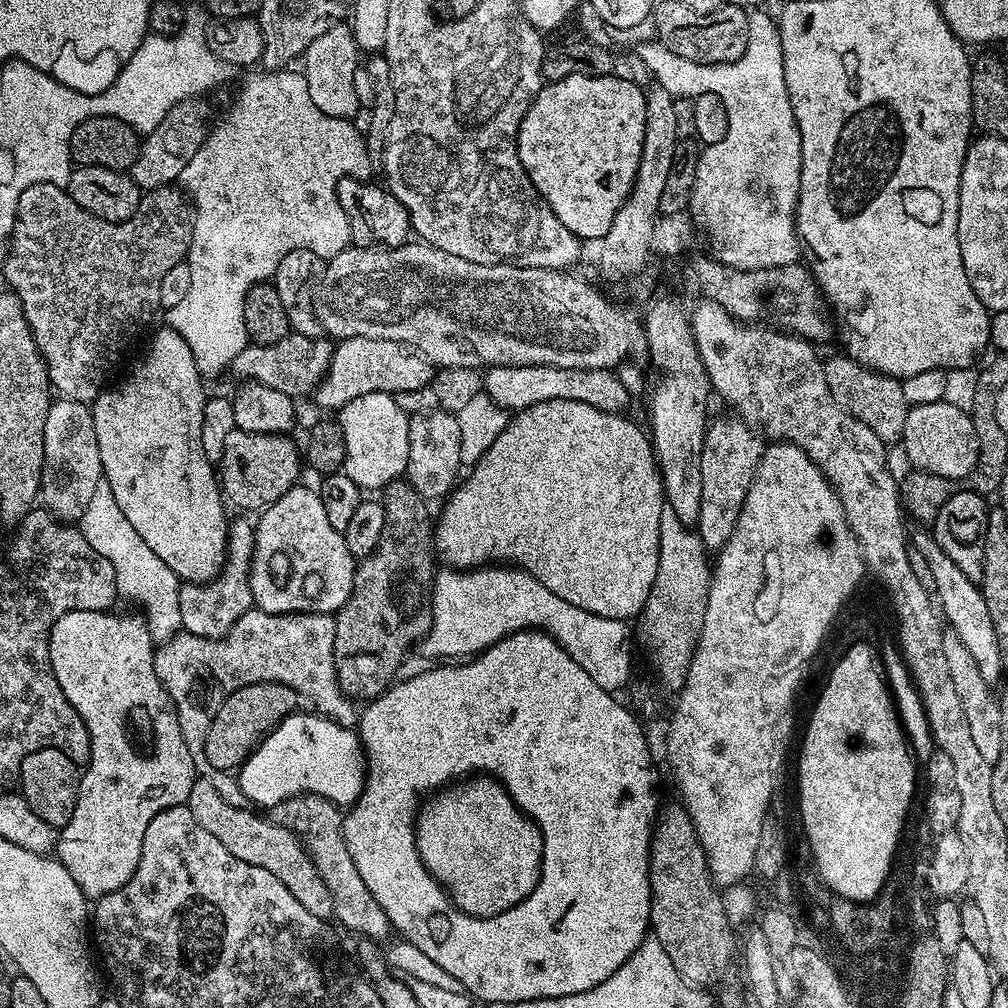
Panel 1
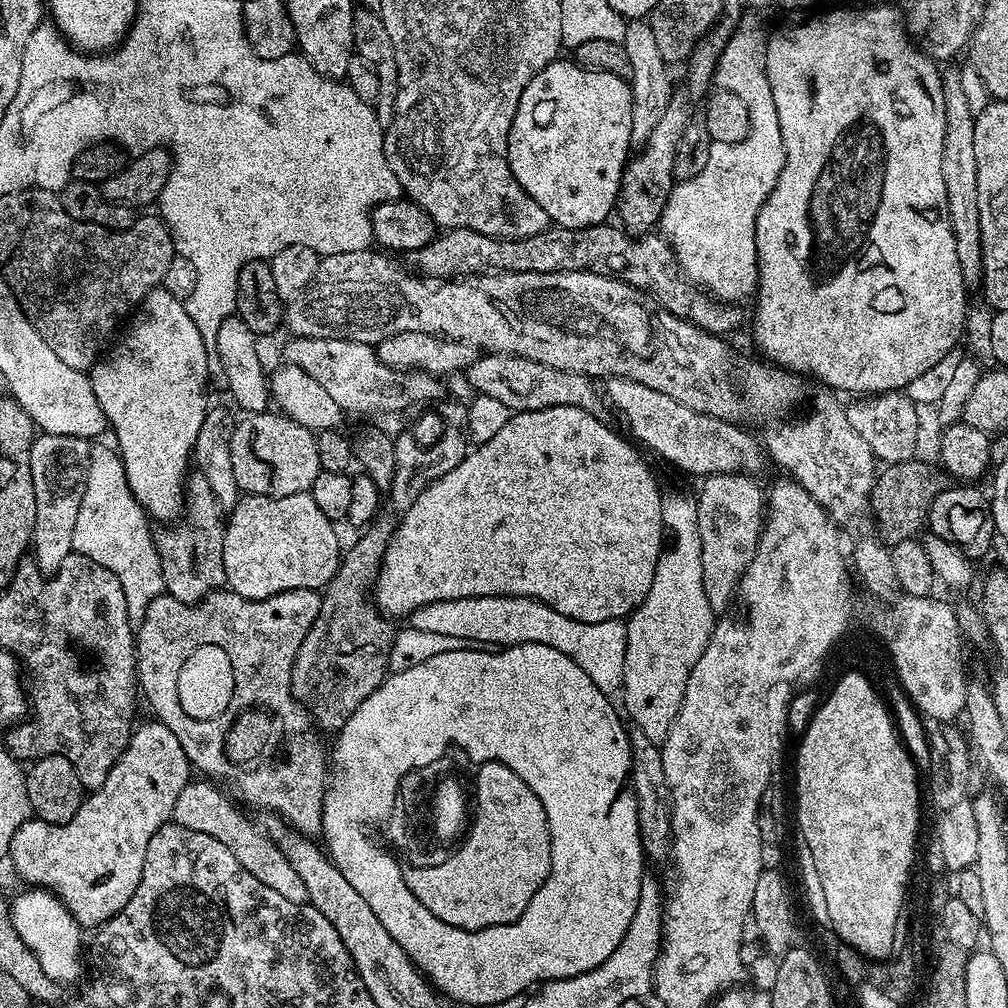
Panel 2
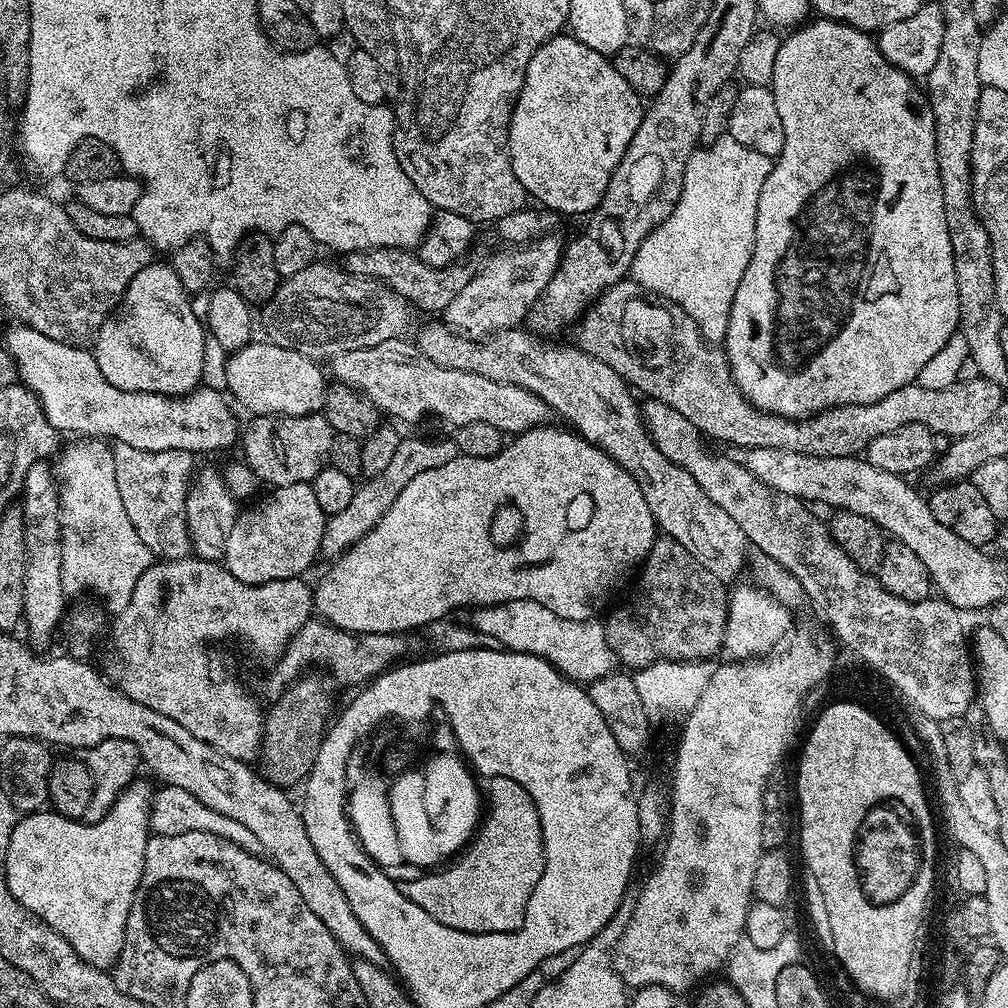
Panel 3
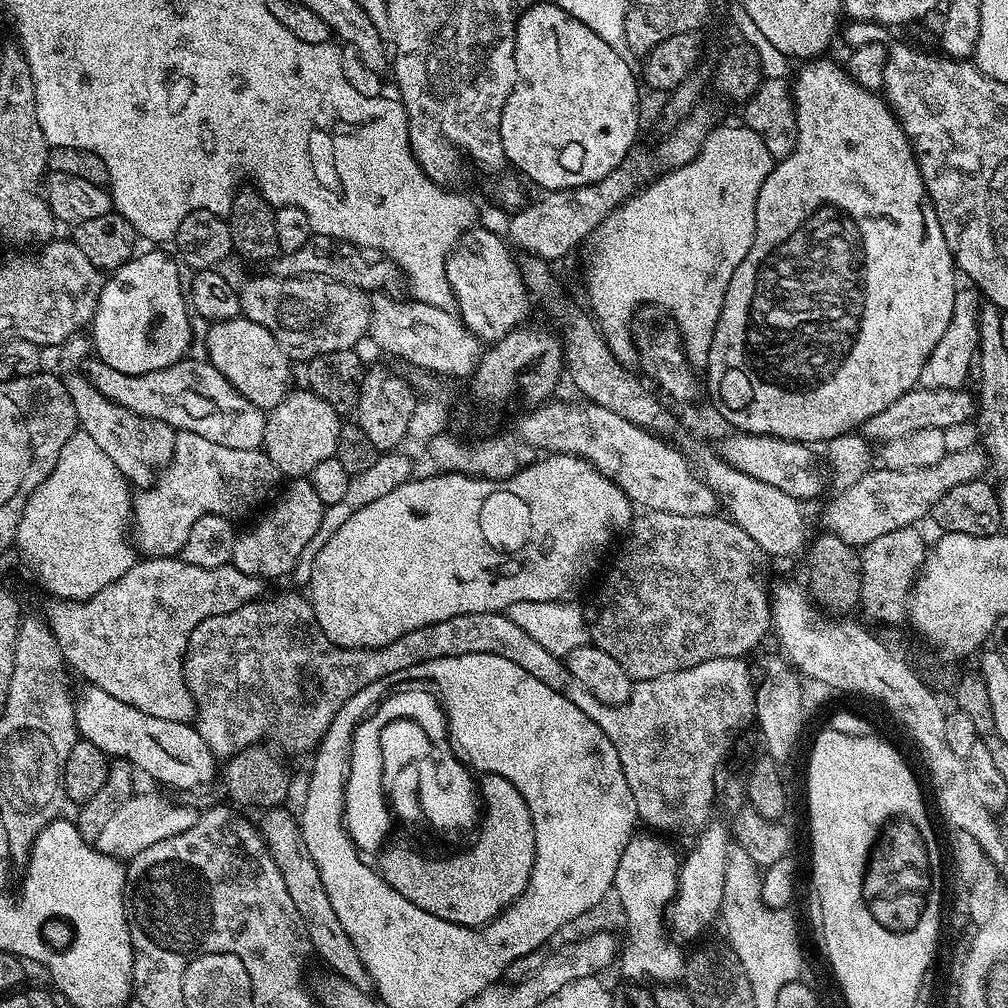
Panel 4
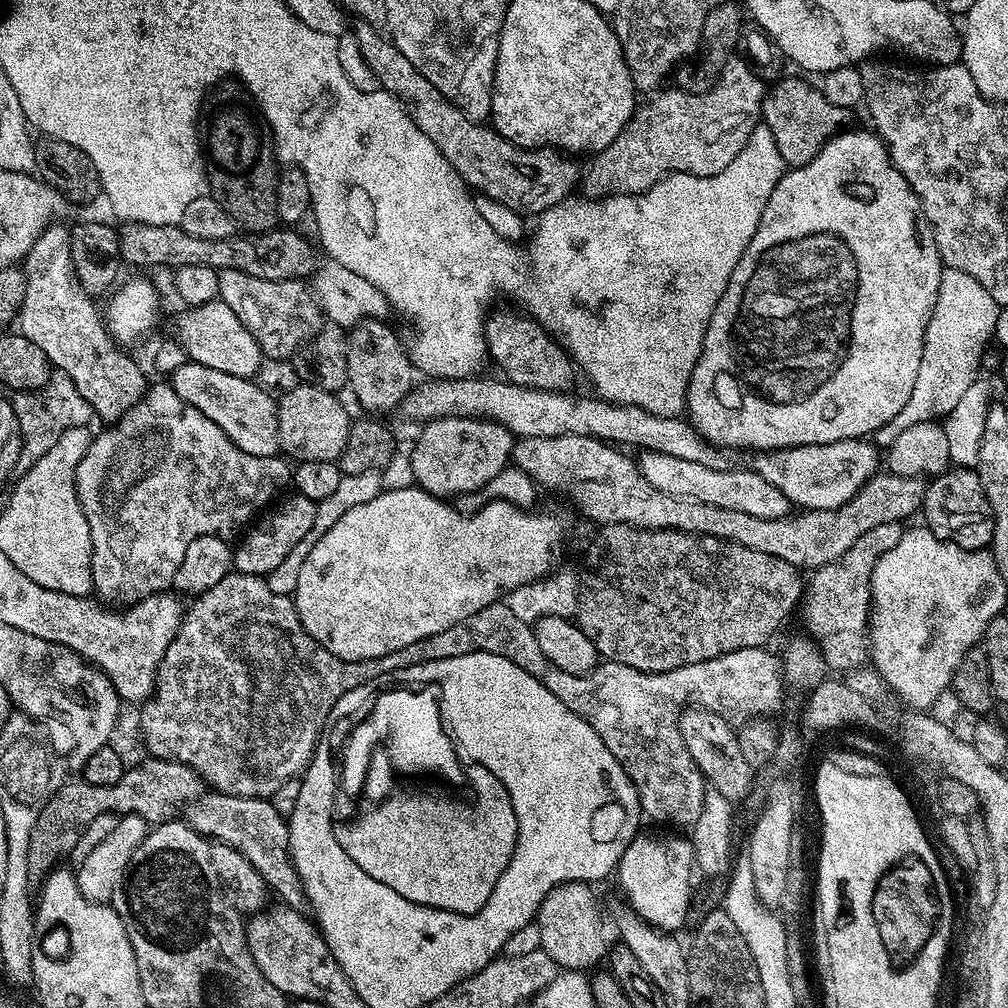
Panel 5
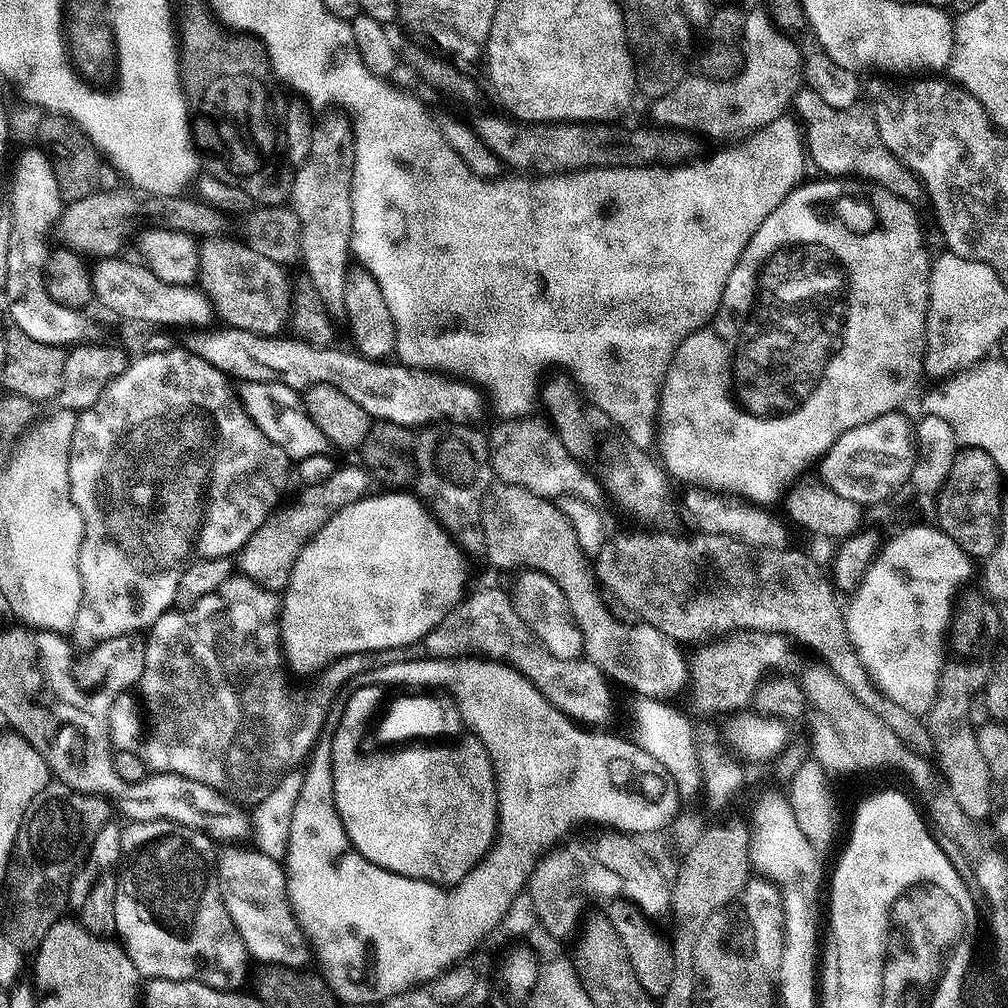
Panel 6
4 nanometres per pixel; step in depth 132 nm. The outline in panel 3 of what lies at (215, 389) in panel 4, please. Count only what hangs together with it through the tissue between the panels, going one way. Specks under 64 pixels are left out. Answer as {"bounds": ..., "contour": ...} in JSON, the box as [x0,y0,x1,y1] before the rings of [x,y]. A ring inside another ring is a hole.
{"bounds":[6,326,237,454],"contour":[[[15,326],[8,332],[6,347],[16,363],[19,383],[31,390],[38,398],[44,411],[44,417],[61,434],[80,432],[84,438],[109,438],[119,444],[134,446],[134,450],[147,452],[165,452],[166,450],[186,450],[193,454],[199,452],[216,452],[237,443],[236,416],[232,413],[233,405],[223,400],[212,388],[198,386],[185,396],[163,396],[149,392],[127,392],[118,390],[118,386],[110,386],[106,378],[102,378],[102,370],[98,370],[98,362],[87,347],[75,344],[63,344],[46,338],[46,334],[38,334],[38,330]]]}

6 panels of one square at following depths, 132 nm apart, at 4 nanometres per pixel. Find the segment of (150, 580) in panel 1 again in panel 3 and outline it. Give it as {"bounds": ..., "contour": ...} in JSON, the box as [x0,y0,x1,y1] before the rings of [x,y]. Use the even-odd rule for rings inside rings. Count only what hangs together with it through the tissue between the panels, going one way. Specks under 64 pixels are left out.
{"bounds":[59,438,154,614],"contour":[[[100,438],[77,441],[59,453],[62,590],[68,598],[79,592],[93,592],[104,599],[103,607],[115,614],[126,610],[138,578],[152,565],[154,557],[138,538],[138,530],[134,530],[134,522],[122,506],[111,447]]]}

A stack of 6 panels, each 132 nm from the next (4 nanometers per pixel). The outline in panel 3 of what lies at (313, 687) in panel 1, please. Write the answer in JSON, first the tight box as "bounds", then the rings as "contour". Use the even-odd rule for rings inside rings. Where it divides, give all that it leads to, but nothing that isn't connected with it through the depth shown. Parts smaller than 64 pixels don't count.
{"bounds":[110,554,314,762],"contour":[[[189,554],[182,560],[160,560],[159,562],[153,562],[142,576],[138,578],[138,582],[134,586],[134,594],[130,594],[130,602],[126,602],[126,610],[115,613],[113,620],[116,621],[114,621],[113,624],[111,621],[110,624],[110,632],[112,628],[112,652],[116,655],[115,683],[130,697],[131,700],[134,702],[142,702],[142,706],[150,706],[150,710],[158,710],[158,714],[166,714],[166,718],[174,718],[174,722],[178,722],[178,726],[186,726],[186,730],[190,730],[190,734],[194,734],[194,738],[202,738],[202,742],[214,746],[214,750],[222,750],[222,754],[226,754],[235,760],[243,760],[245,762],[255,761],[260,750],[260,739],[264,737],[263,719],[265,716],[271,716],[272,712],[276,711],[276,705],[280,704],[280,700],[282,700],[284,696],[287,696],[290,690],[290,683],[287,681],[284,681],[284,684],[280,685],[280,688],[275,689],[274,685],[272,685],[272,680],[275,680],[273,671],[277,669],[278,662],[280,662],[283,655],[286,654],[288,639],[291,638],[292,635],[307,622],[307,620],[313,619],[314,616],[314,592],[310,587],[310,584],[308,588],[306,581],[307,579],[295,576],[294,578],[286,578],[285,580],[279,580],[278,582],[266,582],[265,584],[247,584],[246,582],[238,582],[234,578],[234,574],[230,574],[223,563],[214,560],[202,560],[195,554]]]}

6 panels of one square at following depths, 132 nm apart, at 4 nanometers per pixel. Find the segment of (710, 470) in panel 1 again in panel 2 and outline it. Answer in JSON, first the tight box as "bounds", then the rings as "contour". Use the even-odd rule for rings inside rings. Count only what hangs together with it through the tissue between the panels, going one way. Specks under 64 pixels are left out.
{"bounds":[695,472,766,613],"contour":[[[719,472],[713,476],[703,477],[700,494],[695,497],[698,510],[698,528],[702,538],[702,577],[705,582],[706,596],[712,604],[715,613],[723,613],[722,610],[728,604],[731,596],[738,592],[740,579],[748,569],[756,553],[756,547],[760,545],[760,530],[762,521],[766,516],[766,492],[755,484],[753,477],[739,472]]]}

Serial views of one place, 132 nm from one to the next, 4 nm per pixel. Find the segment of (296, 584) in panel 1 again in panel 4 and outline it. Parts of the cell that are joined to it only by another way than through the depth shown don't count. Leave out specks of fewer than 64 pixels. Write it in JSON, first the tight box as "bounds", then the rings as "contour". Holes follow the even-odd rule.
{"bounds":[231,478,325,582],"contour":[[[296,478],[289,484],[292,485],[284,493],[281,491],[259,513],[260,521],[253,528],[237,535],[231,564],[242,570],[242,574],[256,576],[265,582],[276,580],[279,576],[287,577],[294,570],[298,558],[302,558],[302,549],[310,543],[310,538],[314,538],[318,526],[322,526],[325,507],[318,502],[314,486],[310,486],[307,478]]]}

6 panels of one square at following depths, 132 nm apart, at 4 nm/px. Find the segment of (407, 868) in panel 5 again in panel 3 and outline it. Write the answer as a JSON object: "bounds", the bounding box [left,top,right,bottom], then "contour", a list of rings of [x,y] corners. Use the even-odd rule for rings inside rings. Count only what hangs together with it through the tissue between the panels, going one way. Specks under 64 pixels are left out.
{"bounds":[406,776,544,932],"contour":[[[494,776],[487,781],[487,784],[486,815],[483,817],[482,827],[475,833],[474,839],[460,857],[460,868],[456,868],[456,872],[444,872],[444,876],[432,876],[432,880],[416,880],[416,884],[409,883],[406,898],[422,906],[422,910],[426,910],[430,918],[438,918],[442,926],[450,926],[454,930],[513,932],[522,926],[530,894],[534,894],[534,886],[538,886],[538,878],[542,878],[544,869],[542,826],[538,810],[534,806],[534,798],[530,798],[530,794],[526,794],[526,790],[518,786],[518,782],[505,776]]]}

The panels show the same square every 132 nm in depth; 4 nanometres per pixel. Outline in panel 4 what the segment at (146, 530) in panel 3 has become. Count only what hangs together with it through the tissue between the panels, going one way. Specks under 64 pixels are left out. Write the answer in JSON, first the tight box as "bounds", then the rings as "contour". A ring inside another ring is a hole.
{"bounds":[66,375,177,485],"contour":[[[83,375],[67,377],[66,383],[74,402],[79,431],[90,434],[90,438],[98,442],[100,449],[110,457],[114,466],[118,466],[129,485],[147,485],[159,469],[165,468],[172,461],[177,429],[161,420],[147,420],[145,416],[119,408],[113,400],[107,400]]]}

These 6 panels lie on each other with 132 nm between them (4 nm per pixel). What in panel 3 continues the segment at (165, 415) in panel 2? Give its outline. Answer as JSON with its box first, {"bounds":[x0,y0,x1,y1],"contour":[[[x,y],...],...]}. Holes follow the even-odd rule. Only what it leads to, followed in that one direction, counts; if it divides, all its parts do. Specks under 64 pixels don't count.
{"bounds":[94,262,206,396],"contour":[[[153,262],[142,270],[138,270],[138,274],[134,274],[134,278],[130,282],[130,286],[125,290],[124,296],[120,299],[118,307],[105,320],[104,325],[96,331],[94,355],[98,362],[98,370],[102,370],[102,378],[106,378],[106,382],[110,382],[110,386],[118,386],[118,390],[149,392],[150,394],[162,394],[163,396],[185,396],[188,392],[194,391],[203,381],[200,379],[204,376],[204,340],[206,344],[205,325],[202,323],[201,317],[194,314],[190,293],[184,289],[182,282],[178,282],[178,274],[174,274],[171,263],[159,264],[159,262]]]}

